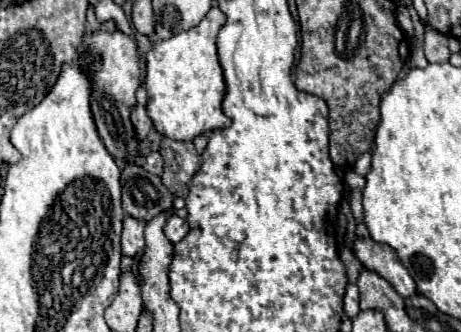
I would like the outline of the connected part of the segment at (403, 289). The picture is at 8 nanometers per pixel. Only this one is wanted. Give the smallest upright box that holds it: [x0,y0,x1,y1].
[350,189,416,297]

